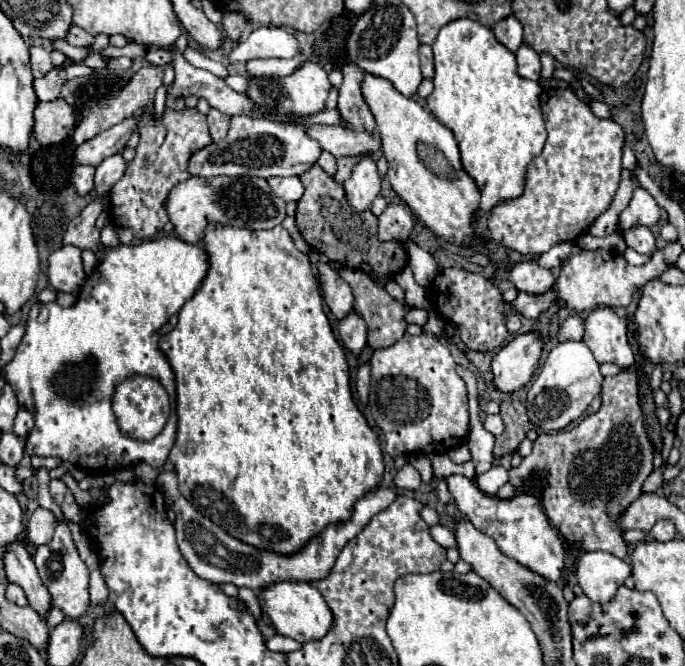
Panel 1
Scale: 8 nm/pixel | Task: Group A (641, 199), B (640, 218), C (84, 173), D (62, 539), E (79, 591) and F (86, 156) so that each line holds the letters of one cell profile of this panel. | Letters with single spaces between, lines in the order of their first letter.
A B
C
D E
F

